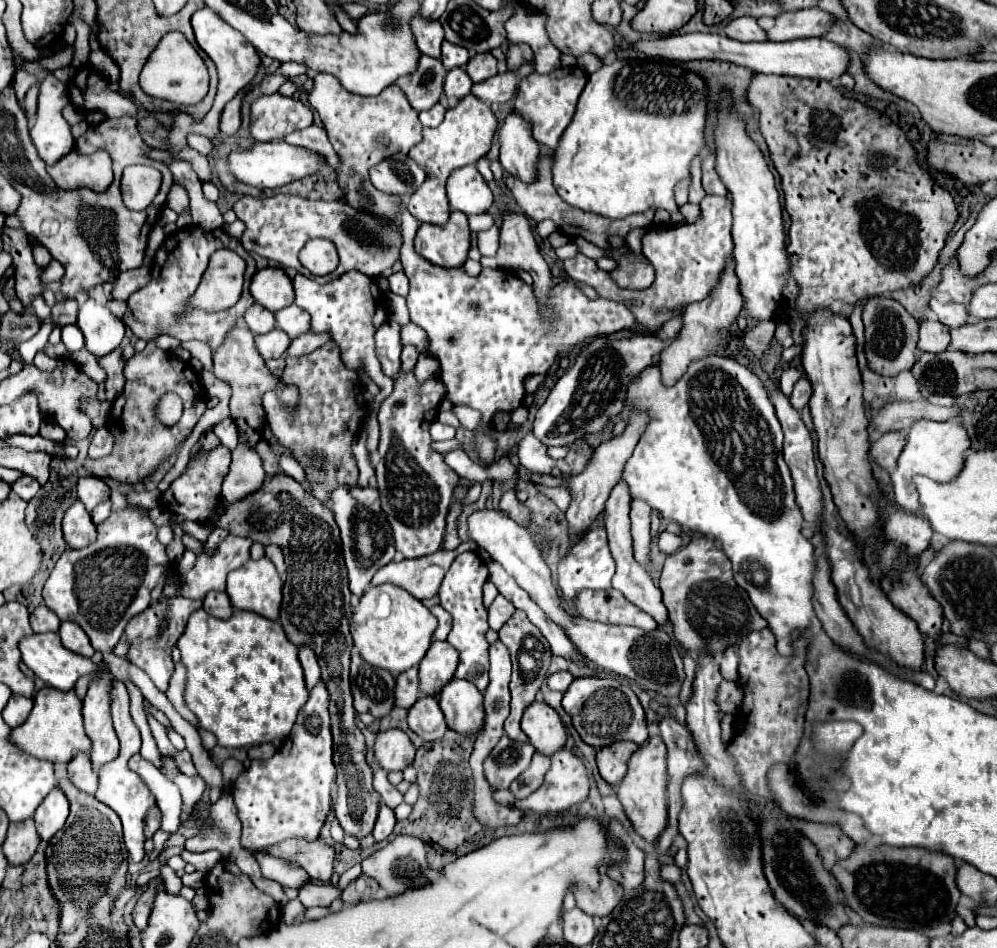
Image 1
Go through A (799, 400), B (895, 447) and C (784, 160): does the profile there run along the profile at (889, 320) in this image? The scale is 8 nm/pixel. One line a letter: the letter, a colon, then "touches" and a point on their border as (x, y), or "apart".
A: apart
B: apart
C: touches (877, 295)

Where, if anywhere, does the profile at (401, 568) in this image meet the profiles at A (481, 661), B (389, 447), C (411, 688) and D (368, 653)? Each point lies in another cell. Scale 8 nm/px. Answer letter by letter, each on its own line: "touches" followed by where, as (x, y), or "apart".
A: touches (451, 564)
B: touches (424, 555)
C: apart
D: touches (399, 587)

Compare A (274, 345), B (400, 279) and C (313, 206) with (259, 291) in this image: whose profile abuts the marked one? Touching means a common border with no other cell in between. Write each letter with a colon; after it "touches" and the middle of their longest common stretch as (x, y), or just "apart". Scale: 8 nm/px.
A: apart
B: apart
C: touches (277, 265)

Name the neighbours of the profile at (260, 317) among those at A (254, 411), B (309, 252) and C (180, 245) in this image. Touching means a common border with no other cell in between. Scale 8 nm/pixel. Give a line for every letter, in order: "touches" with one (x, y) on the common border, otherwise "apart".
A: touches (249, 329)
B: apart
C: touches (246, 311)

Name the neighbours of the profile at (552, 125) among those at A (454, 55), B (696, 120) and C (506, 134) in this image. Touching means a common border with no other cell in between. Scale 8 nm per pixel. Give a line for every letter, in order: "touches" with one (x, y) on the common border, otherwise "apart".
A: apart
B: touches (573, 114)
C: touches (529, 128)

